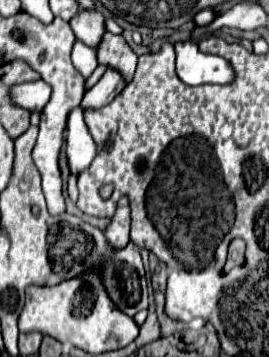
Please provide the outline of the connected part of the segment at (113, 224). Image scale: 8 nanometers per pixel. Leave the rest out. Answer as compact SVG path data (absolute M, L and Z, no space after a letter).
M122 197L118 201L116 213L110 219L110 225L104 229L104 237L112 247L126 247L130 241L130 207L128 199Z

